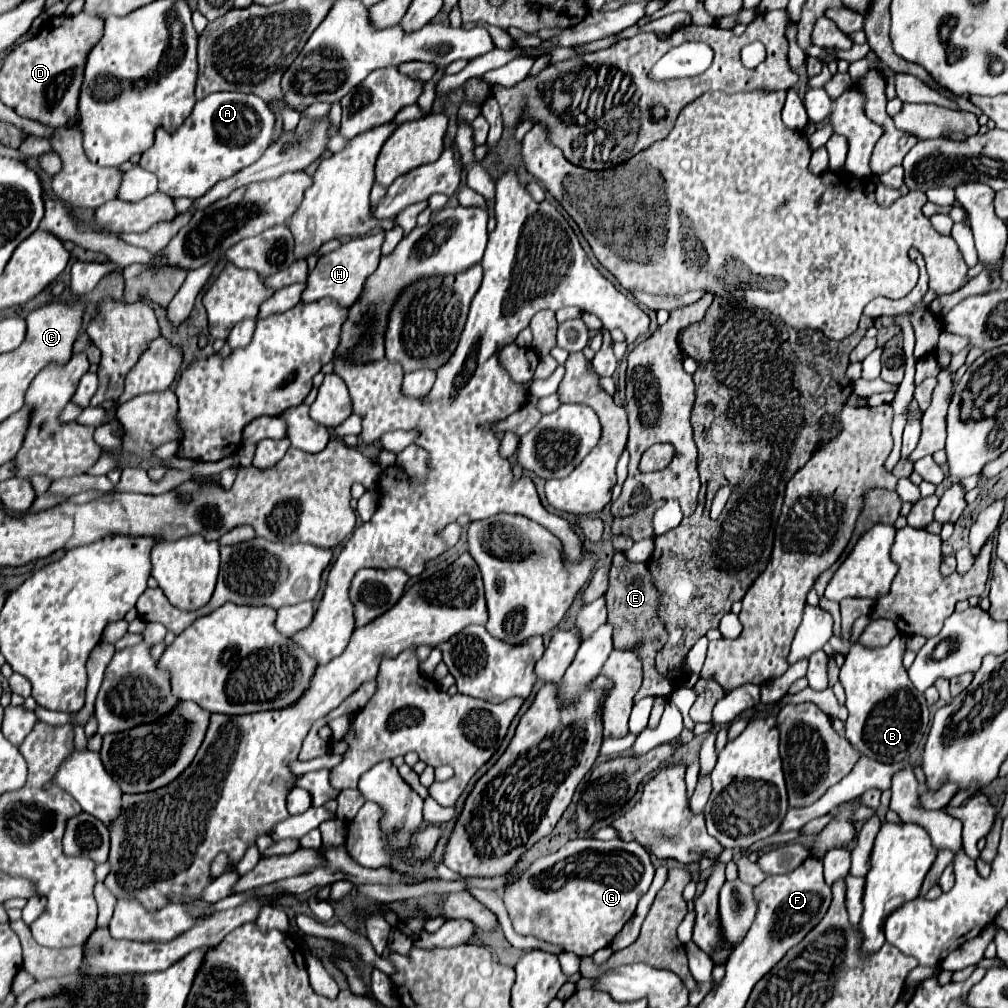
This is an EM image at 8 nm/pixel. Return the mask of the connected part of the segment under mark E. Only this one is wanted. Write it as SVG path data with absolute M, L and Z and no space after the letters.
M616 552L610 568L610 586L606 590L606 606L608 606L608 620L614 622L614 648L634 648L644 662L644 682L636 694L636 700L644 696L668 696L672 692L672 682L664 674L654 668L656 652L666 644L668 632L664 620L658 616L660 592L652 582L652 574L648 564L634 564L628 562L624 552Z

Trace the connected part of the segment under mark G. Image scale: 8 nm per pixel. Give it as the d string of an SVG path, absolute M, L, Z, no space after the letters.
M576 838L576 840L570 840L566 846L562 846L556 854L548 854L540 860L536 860L528 870L526 874L512 886L506 888L504 892L504 904L506 904L506 910L510 914L510 920L514 924L514 930L522 936L534 936L538 940L544 940L544 942L550 942L550 944L558 944L562 946L566 952L574 952L576 956L592 956L594 952L602 950L602 948L608 948L610 942L614 940L614 936L622 930L622 926L632 918L634 910L636 910L636 904L638 900L648 892L650 884L652 884L652 878L654 878L654 866L652 866L652 858L650 854L646 854L646 850L642 850L642 846L638 846L636 842L622 842L622 840L608 840L608 842L602 842L602 840L590 840L590 838Z

